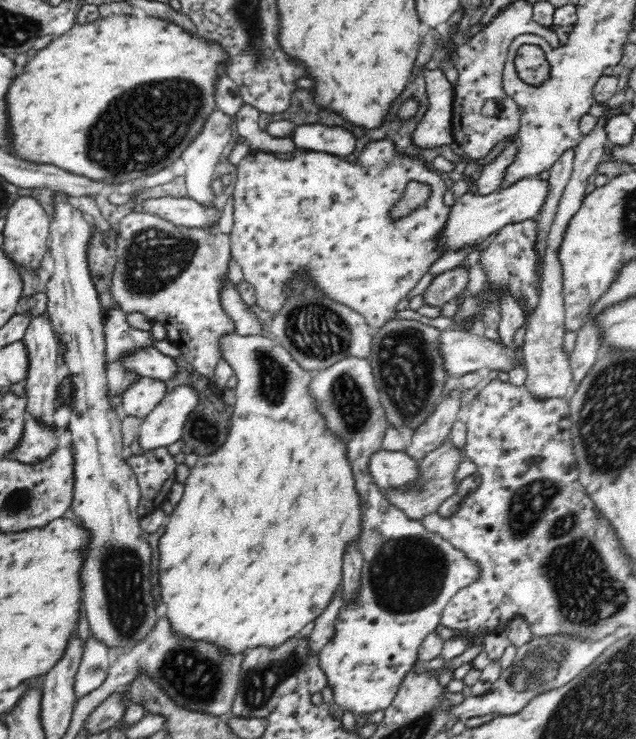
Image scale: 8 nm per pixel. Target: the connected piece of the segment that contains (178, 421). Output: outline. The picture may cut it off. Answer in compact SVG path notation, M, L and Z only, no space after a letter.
M177 386L143 418L137 437L142 450L167 447L179 440L188 413L197 403L197 392L190 386Z

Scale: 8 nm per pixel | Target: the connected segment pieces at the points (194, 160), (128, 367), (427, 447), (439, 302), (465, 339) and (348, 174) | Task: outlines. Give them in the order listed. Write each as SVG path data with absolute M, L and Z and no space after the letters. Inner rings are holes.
M212 109L206 117L200 132L196 133L194 139L182 151L181 159L186 164L185 183L186 189L188 189L188 197L202 205L202 207L206 207L206 209L215 208L216 194L212 188L212 178L214 178L221 155L227 152L235 137L233 117L220 109Z
M136 347L123 352L118 361L122 372L133 372L140 377L150 377L161 381L170 378L176 372L172 357L164 355L155 347Z
M458 392L449 395L447 399L442 399L442 402L435 406L432 414L415 428L410 444L403 448L410 458L419 462L426 454L436 450L448 440L458 412L457 394Z
M457 267L435 276L421 294L424 306L442 307L457 298L466 288L466 269Z
M444 330L440 331L438 341L438 354L441 358L442 368L449 377L459 377L468 372L475 372L478 368L488 366L494 376L505 376L506 372L515 361L516 351L512 348L498 345L488 341L480 331L468 332L466 330Z
M374 141L367 145L363 153L358 157L359 163L352 165L350 162L341 160L339 156L330 153L318 151L296 151L290 156L281 155L279 153L271 153L256 149L250 149L250 152L235 166L236 172L231 184L234 188L232 192L232 216L234 217L234 228L229 235L231 257L234 257L238 265L242 269L245 284L250 284L254 287L257 304L262 310L270 312L272 315L278 314L288 296L290 296L290 287L288 284L294 278L305 278L313 288L317 288L321 294L330 302L337 302L358 314L361 314L369 326L382 327L386 324L390 316L395 315L394 305L398 304L408 291L424 276L426 269L440 258L440 253L436 253L435 236L440 232L440 228L444 226L444 222L448 220L447 208L443 204L443 198L446 192L445 180L441 174L434 169L425 167L418 159L414 159L406 154L394 151L394 145L391 141ZM408 181L419 182L430 187L430 195L428 200L414 208L412 212L408 212L406 216L400 216L398 220L393 219L393 209L404 199L406 193L406 185Z

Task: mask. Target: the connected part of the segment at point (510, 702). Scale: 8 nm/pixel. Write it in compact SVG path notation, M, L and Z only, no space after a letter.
M613 634L596 642L583 642L567 636L533 637L528 644L517 649L512 664L501 672L499 680L485 696L465 698L460 704L450 706L448 715L452 720L465 721L487 714L493 716L519 714L538 696L568 685L615 642Z

